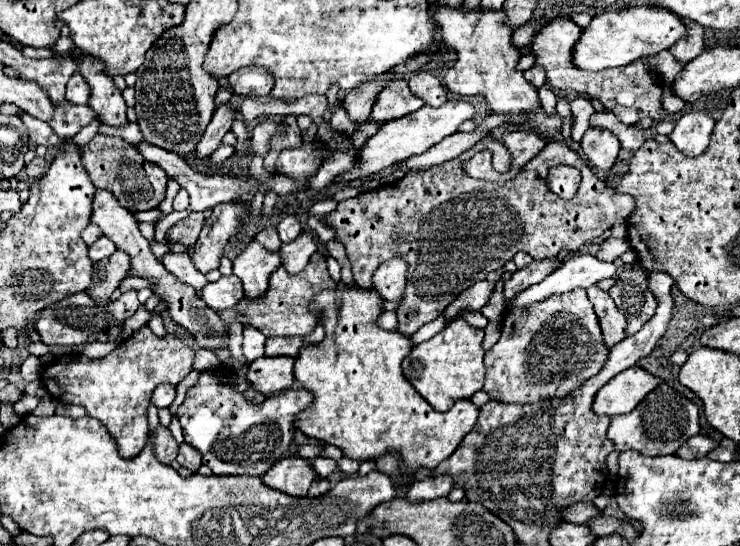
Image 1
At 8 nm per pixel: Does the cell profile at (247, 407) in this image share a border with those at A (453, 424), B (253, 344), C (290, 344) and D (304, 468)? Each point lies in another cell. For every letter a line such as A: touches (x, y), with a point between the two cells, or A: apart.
A: touches (305, 408)
B: apart
C: apart
D: touches (271, 467)

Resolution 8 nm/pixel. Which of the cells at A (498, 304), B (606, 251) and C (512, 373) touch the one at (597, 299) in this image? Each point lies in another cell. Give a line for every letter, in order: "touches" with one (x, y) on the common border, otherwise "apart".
A: apart
B: apart
C: touches (597, 320)

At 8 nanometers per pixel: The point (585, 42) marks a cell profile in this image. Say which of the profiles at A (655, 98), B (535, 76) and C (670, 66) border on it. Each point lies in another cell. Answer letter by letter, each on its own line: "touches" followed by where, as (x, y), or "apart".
A: touches (597, 70)
B: apart
C: touches (658, 52)

